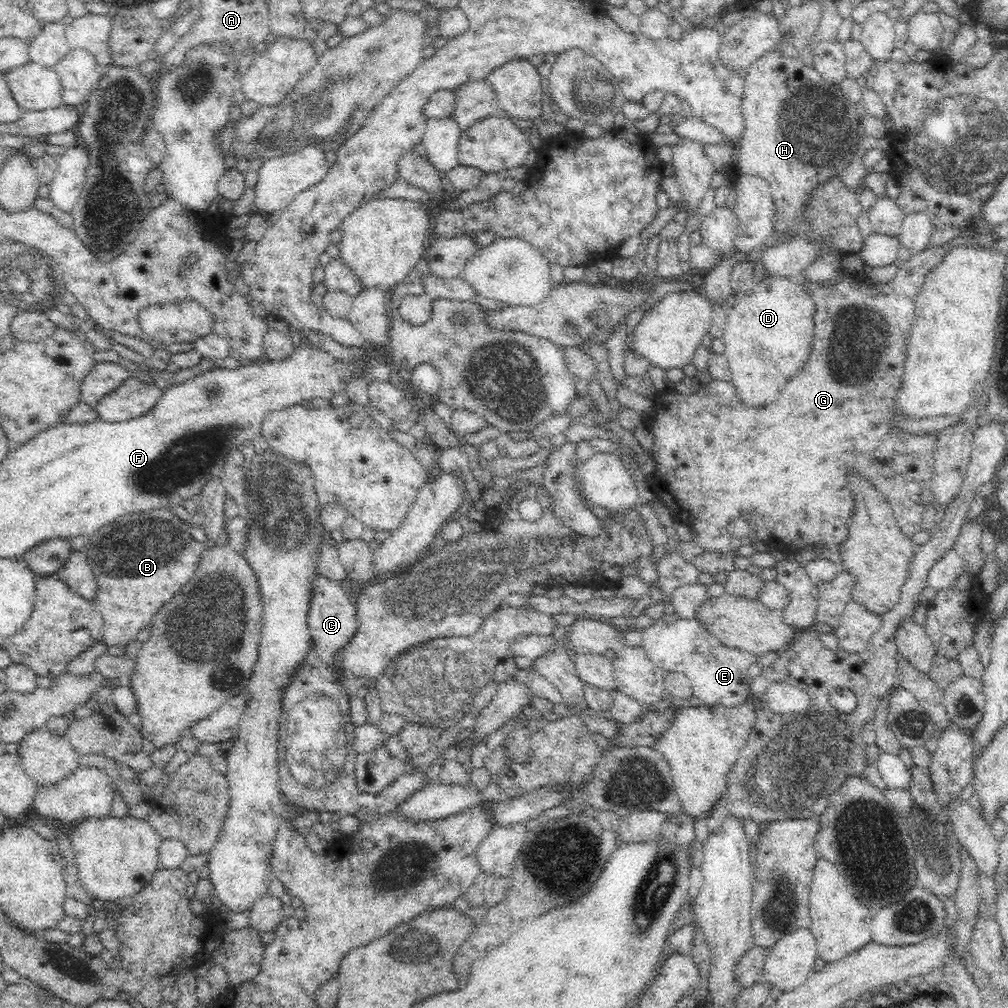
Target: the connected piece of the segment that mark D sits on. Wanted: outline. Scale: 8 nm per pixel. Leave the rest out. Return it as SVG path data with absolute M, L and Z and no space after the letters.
M766 277L743 296L738 296L724 326L723 355L729 365L730 382L734 385L736 397L746 407L760 408L772 404L776 400L776 394L786 386L786 382L792 376L796 376L796 372L800 372L800 368L806 364L815 332L812 312L814 312L812 297L808 296L804 288L794 279Z

